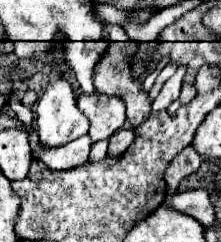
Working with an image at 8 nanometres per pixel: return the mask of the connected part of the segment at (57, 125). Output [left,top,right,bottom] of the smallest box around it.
[36,68,88,148]

